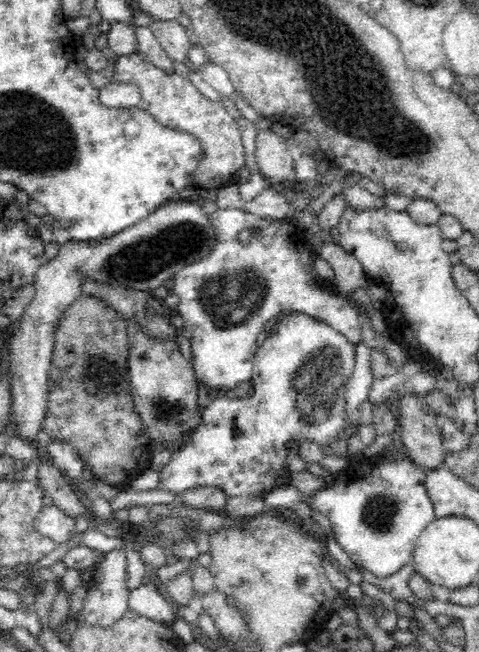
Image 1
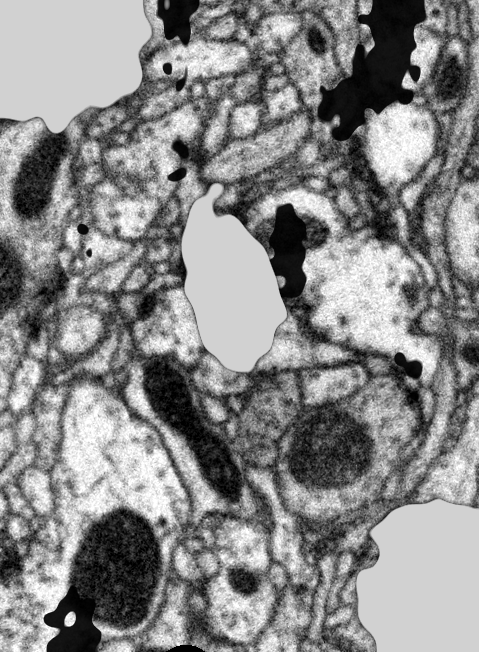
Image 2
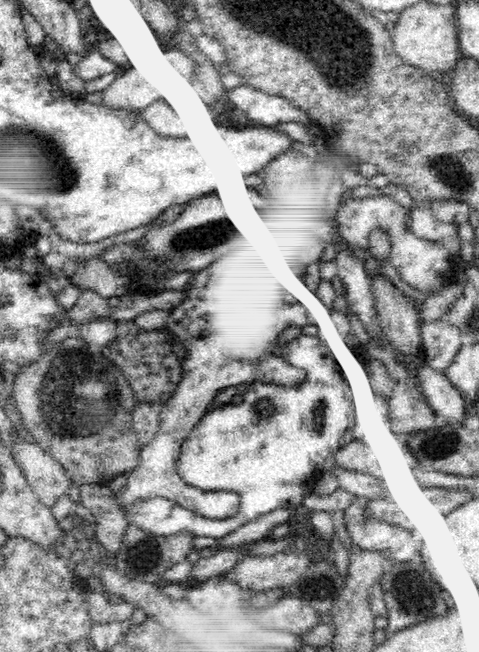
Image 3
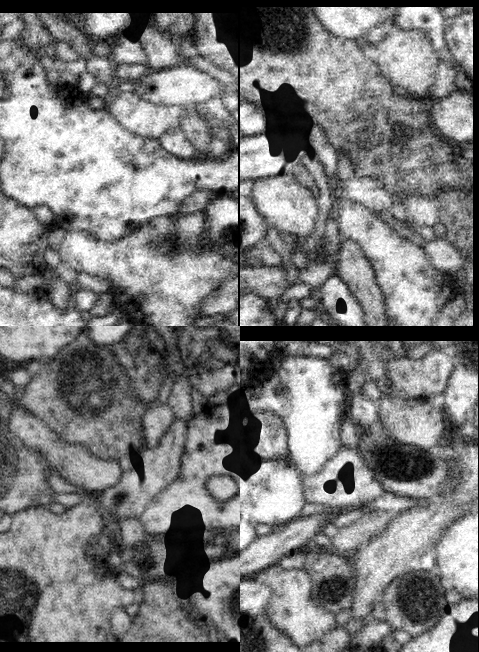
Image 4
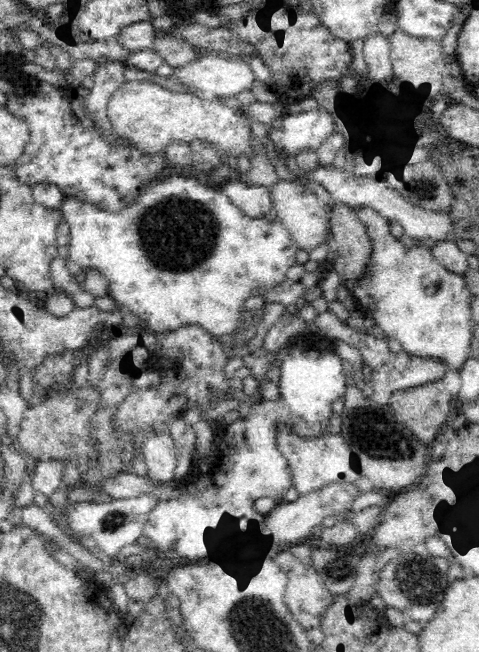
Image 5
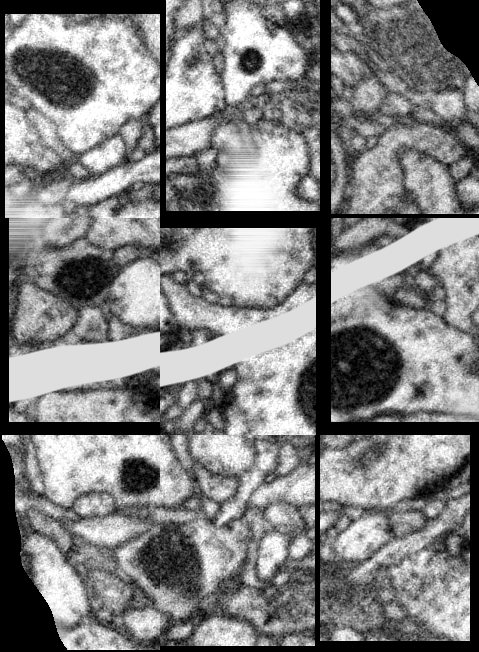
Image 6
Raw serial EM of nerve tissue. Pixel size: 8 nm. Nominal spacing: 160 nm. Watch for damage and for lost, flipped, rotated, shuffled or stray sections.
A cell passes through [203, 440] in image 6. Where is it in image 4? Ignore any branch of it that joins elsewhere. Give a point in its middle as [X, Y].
[292, 209]

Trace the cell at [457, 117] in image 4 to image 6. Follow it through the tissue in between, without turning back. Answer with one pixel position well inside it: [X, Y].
[147, 624]

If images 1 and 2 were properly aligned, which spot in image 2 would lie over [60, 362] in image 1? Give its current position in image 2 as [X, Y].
[319, 491]

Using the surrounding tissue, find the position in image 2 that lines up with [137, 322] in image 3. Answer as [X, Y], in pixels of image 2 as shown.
[251, 415]

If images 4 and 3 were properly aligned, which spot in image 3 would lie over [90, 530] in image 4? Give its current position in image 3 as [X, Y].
[76, 549]

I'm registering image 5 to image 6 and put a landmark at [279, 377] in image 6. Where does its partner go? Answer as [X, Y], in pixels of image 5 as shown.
[221, 283]

